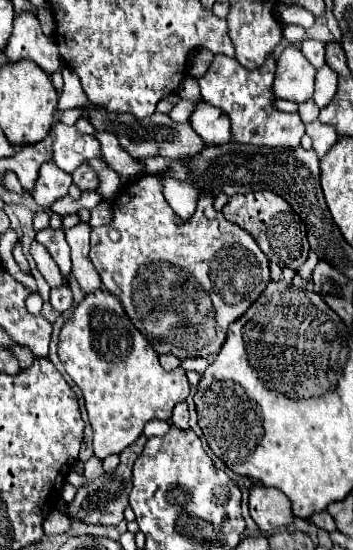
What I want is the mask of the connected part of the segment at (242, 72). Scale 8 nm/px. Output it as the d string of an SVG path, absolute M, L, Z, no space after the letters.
M216 55L210 69L198 79L202 99L214 107L224 109L224 113L228 113L234 129L234 141L270 148L293 149L300 145L300 139L304 135L304 123L300 121L300 115L280 113L272 105L274 95L270 95L270 83L274 79L274 69L276 65L272 55L256 71L244 69L236 59Z

